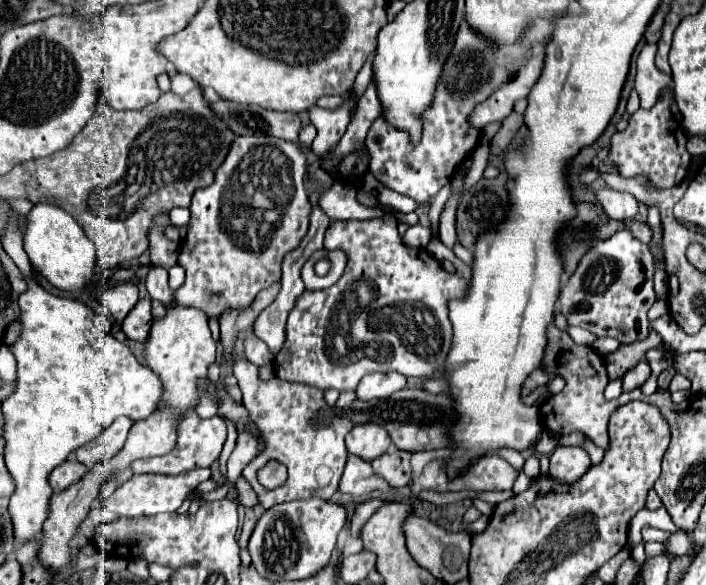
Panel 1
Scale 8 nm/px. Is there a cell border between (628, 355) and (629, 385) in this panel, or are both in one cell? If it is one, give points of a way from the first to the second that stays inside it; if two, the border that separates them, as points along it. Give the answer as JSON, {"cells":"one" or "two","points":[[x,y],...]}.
{"cells":"two","points":[[622,380],[623,376],[629,370],[631,370],[631,368],[637,366],[637,364],[641,363],[641,360],[644,359]]}

